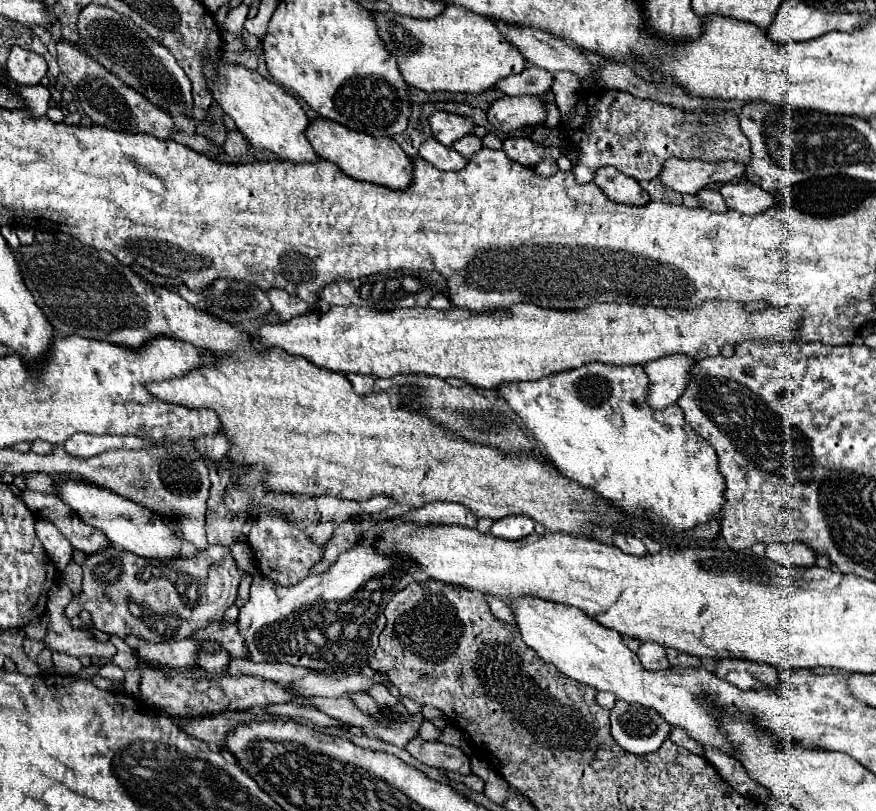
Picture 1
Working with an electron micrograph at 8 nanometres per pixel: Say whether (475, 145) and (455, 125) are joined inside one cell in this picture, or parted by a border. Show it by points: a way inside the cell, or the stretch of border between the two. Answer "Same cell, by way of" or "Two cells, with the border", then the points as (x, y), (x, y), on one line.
Two cells, with the border (453, 147), (453, 145), (458, 140), (460, 140), (460, 138), (463, 138), (464, 136), (473, 133)

